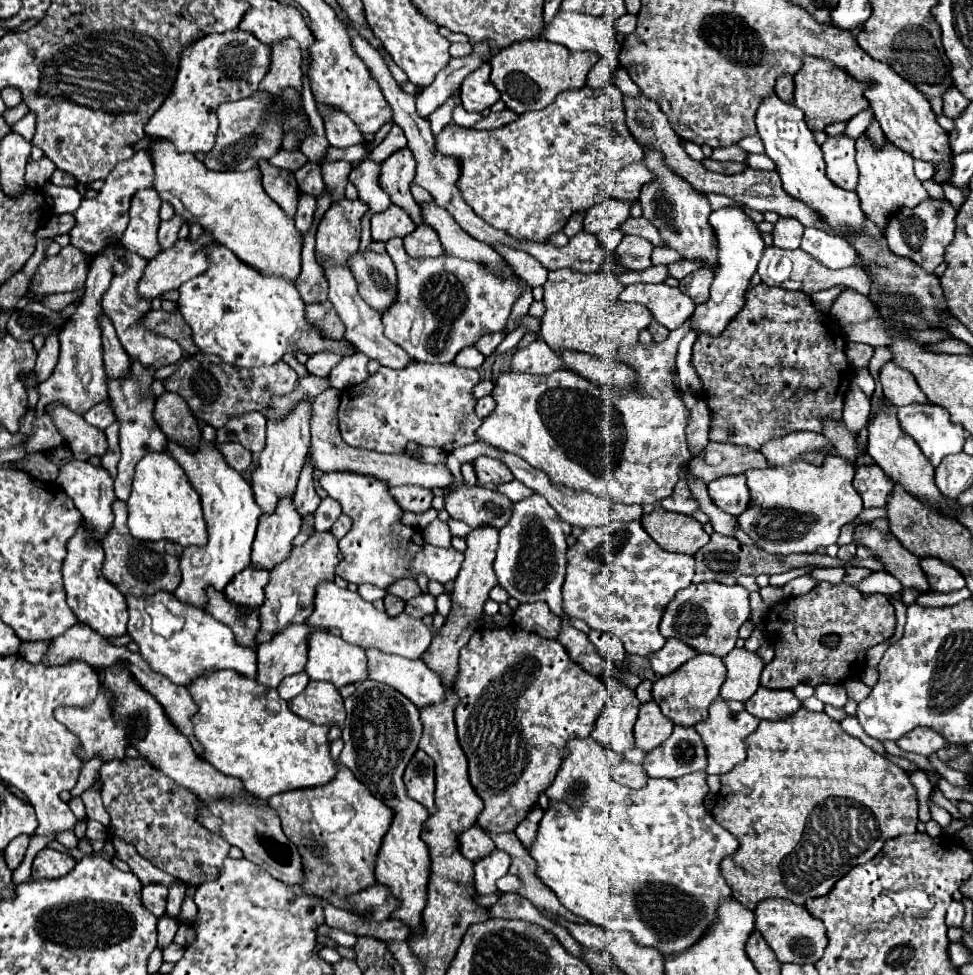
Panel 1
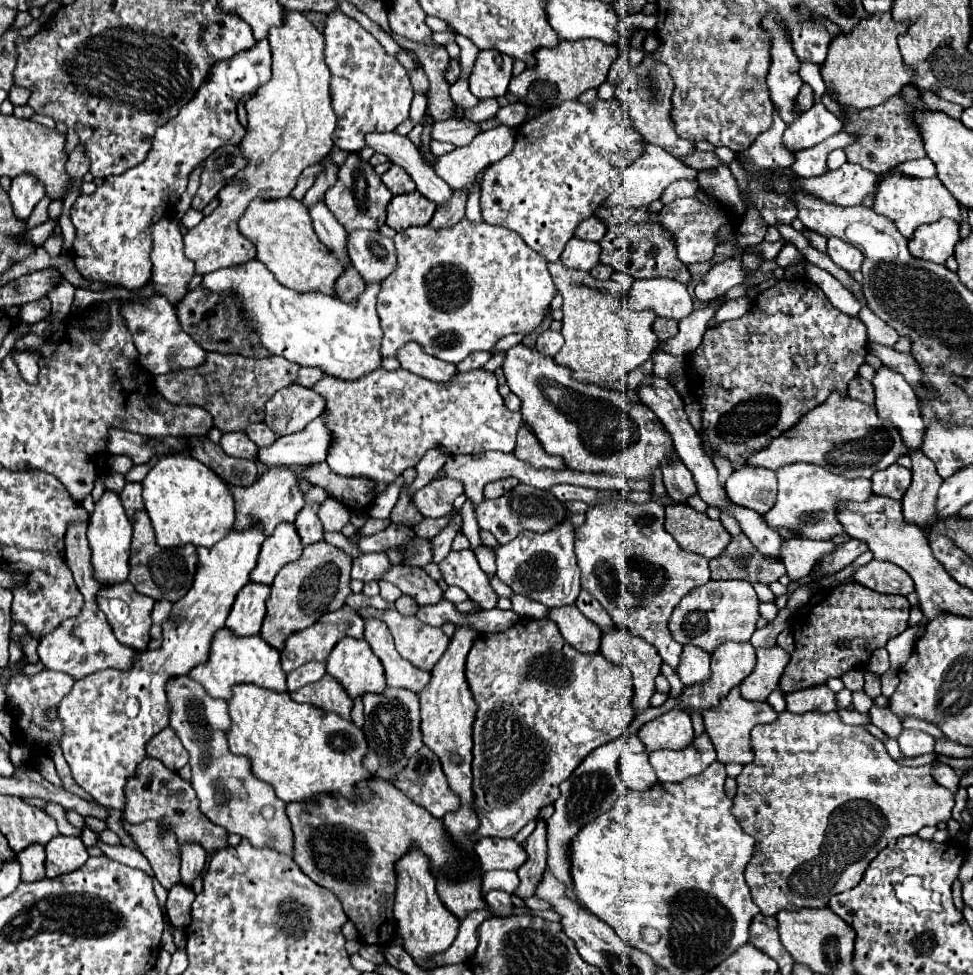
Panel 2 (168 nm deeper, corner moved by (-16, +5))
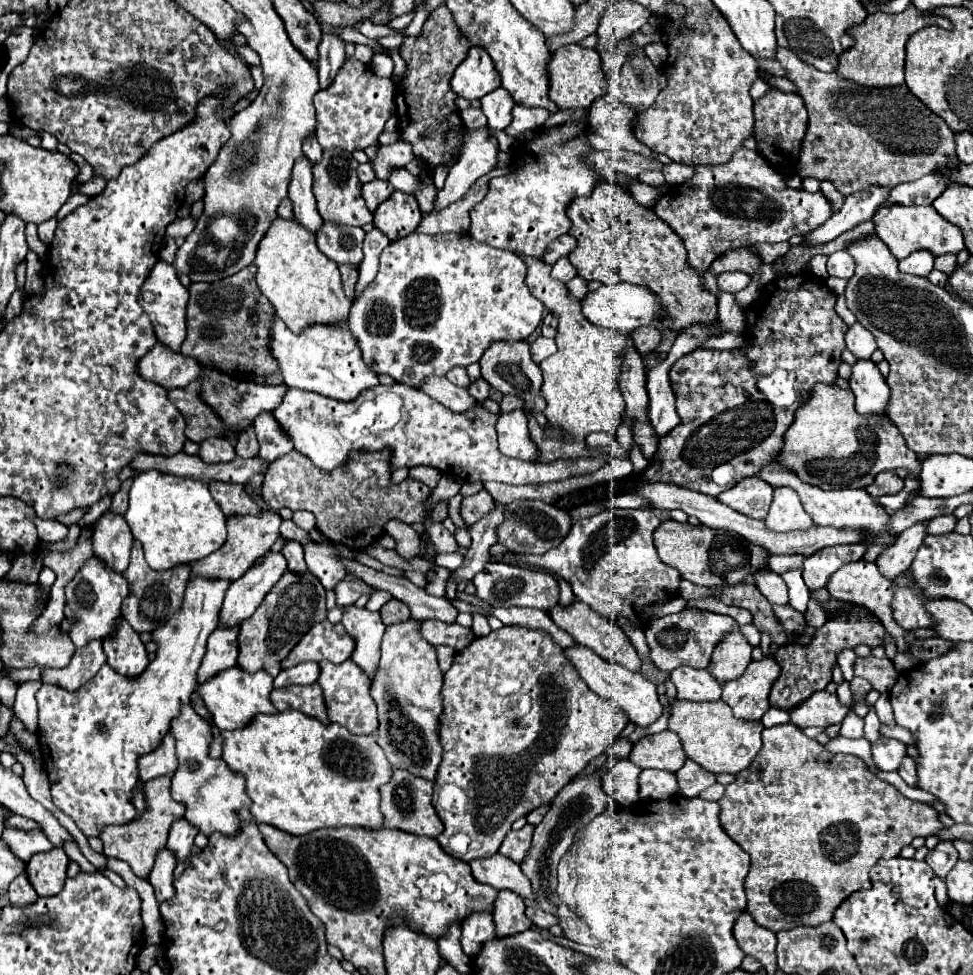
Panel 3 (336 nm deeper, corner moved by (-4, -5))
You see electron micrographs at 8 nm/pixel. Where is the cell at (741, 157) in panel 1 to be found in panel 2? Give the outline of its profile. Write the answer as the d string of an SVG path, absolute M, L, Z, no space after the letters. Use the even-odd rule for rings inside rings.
M774 111L772 127L768 131L764 131L760 137L756 137L756 141L748 149L744 149L744 153L738 153L738 157L742 161L748 161L760 168L789 168L794 161L794 155L780 141L784 129L786 129L786 123Z

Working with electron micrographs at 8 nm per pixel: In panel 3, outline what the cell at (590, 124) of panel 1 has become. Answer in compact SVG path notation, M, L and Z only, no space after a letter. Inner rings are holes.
M586 123L542 129L542 133L528 143L526 151L522 151L524 167L512 175L490 181L486 197L470 211L470 235L496 249L520 251L540 259L548 243L570 229L570 219L566 217L568 203L574 197L590 195L596 181L602 179L584 163L584 153L590 149L588 135L590 127Z

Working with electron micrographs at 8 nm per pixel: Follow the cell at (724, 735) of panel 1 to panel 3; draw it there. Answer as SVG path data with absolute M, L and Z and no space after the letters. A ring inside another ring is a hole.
M678 699L672 705L668 705L668 709L670 709L668 729L678 733L688 759L696 761L706 771L736 775L742 769L746 769L750 761L756 757L756 753L760 751L762 745L760 733L764 729L762 723L736 719L724 701L692 703L692 701Z

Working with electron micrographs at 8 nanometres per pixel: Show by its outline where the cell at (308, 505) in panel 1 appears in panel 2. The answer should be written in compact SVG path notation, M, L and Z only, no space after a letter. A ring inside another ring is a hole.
M320 503L304 505L304 509L296 517L294 525L296 525L298 533L300 533L302 545L316 543L316 541L320 541L324 537L324 529L322 529L322 523L318 519L318 509L320 509Z

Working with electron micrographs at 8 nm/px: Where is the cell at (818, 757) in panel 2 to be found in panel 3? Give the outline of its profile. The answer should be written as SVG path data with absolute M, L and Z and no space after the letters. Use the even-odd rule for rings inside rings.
M788 723L788 725L776 725L776 727L770 727L770 729L764 729L762 731L762 749L758 751L756 759L750 763L748 769L740 771L736 775L736 781L730 783L726 787L726 793L722 795L722 799L718 801L722 811L720 811L720 821L722 821L722 827L724 831L750 855L752 859L752 865L750 865L750 873L746 877L746 897L748 897L748 907L746 911L754 917L754 921L774 933L778 931L788 931L792 927L798 927L798 925L820 925L820 923L826 923L826 921L832 921L834 917L834 911L840 907L840 903L844 899L848 899L854 891L860 891L860 889L866 889L870 887L870 877L868 877L868 871L872 869L872 865L878 861L878 859L888 859L888 857L896 857L902 847L910 845L914 837L928 837L928 835L934 835L942 829L942 823L938 821L938 813L926 805L926 803L916 803L916 801L910 801L906 799L896 787L892 787L890 783L884 783L882 779L878 779L874 773L868 771L868 767L854 755L832 755L828 753L816 739L810 739L806 737L796 725Z

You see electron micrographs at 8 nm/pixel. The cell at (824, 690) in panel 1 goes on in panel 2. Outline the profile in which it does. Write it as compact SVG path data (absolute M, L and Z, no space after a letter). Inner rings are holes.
M854 691L854 693L852 693L852 705L854 705L856 711L864 713L864 711L870 711L872 699L870 699L864 691Z

